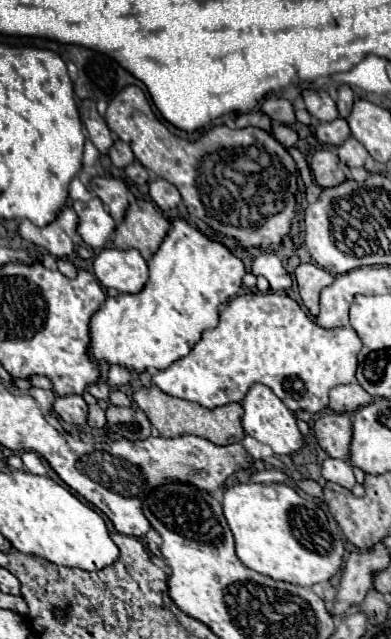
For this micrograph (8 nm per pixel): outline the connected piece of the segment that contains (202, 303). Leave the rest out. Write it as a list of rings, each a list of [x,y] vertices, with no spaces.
[[[176,220],[176,222],[172,224],[168,236],[164,238],[164,242],[162,242],[162,246],[158,248],[158,252],[150,258],[148,266],[150,266],[150,280],[148,280],[148,284],[142,288],[142,292],[138,292],[138,294],[118,294],[116,298],[106,298],[106,302],[102,304],[102,308],[90,318],[90,356],[92,356],[92,360],[124,366],[124,368],[128,368],[128,370],[134,372],[134,374],[142,374],[142,372],[146,372],[146,370],[164,370],[164,368],[168,368],[172,362],[176,362],[178,358],[186,356],[186,354],[192,350],[192,346],[200,340],[200,336],[202,336],[204,330],[216,328],[216,324],[218,324],[218,306],[220,306],[222,302],[228,302],[230,298],[234,298],[234,296],[238,294],[238,290],[240,290],[240,286],[242,286],[242,278],[244,278],[244,274],[246,274],[244,264],[242,264],[228,248],[224,248],[222,244],[216,244],[216,242],[208,240],[200,230],[188,226],[184,220]]]

